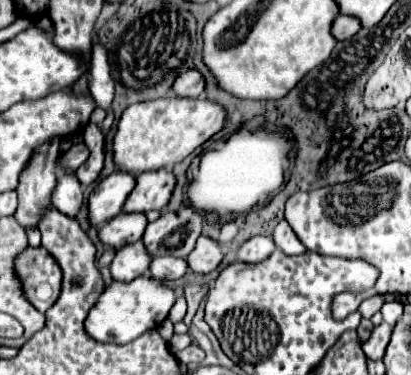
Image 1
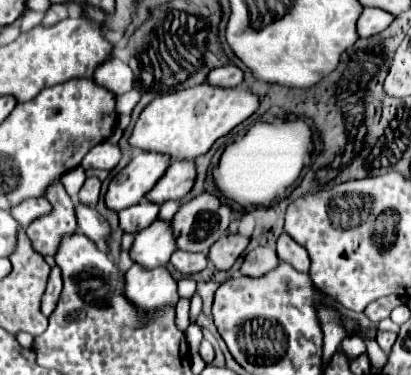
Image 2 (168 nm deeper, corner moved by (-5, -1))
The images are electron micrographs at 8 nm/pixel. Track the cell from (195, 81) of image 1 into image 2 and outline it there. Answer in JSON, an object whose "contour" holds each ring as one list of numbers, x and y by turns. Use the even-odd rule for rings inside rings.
{"contour":[[228,64,228,66,222,66,222,68,216,68,208,74,208,82,212,86,242,86,244,84,244,72,234,66,234,64]]}

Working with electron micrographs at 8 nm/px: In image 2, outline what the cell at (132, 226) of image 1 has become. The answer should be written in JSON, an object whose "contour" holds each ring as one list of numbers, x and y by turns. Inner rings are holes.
{"contour":[[142,200,130,208,124,208,118,214,120,216,120,228,124,232,136,234,136,232,144,230,146,226,150,226,154,222,154,218,158,218,158,210,160,210,158,204,146,202,146,200]]}

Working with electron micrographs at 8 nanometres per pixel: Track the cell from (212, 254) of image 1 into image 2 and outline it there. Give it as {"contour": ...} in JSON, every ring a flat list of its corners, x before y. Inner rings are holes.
{"contour":[[228,234,224,238,220,238,208,252,210,262,218,268,218,270,230,270,234,266,234,262,240,258,240,254,246,250,246,246,250,244,248,236,242,234]]}

